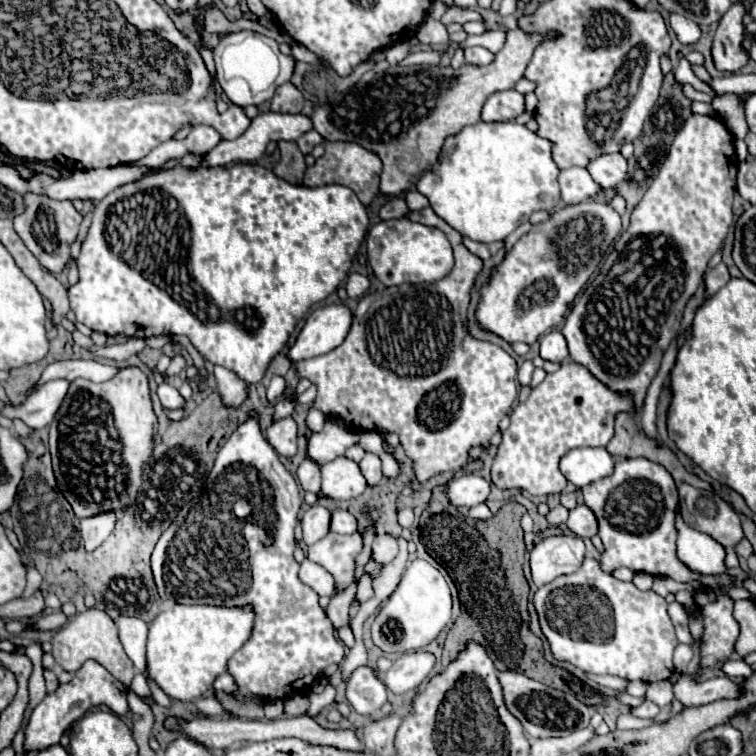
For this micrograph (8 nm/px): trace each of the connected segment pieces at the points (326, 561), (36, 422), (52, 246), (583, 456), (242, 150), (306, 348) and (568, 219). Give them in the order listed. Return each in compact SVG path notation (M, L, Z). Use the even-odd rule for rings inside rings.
M330 532L320 542L308 548L308 558L324 566L336 582L338 592L342 592L354 580L354 560L362 550L362 536L358 532L342 536Z
M64 378L50 380L44 386L40 386L24 404L6 406L2 410L2 414L10 420L18 418L30 428L44 428L54 420L60 404L68 392L68 386L70 386L70 380L64 380Z
M32 192L24 194L22 198L26 210L14 218L14 230L46 270L50 270L52 274L62 272L72 260L70 246L78 234L82 214L72 206L70 200L52 200L44 194L32 194Z
M576 448L560 460L560 470L576 488L614 472L614 458L606 448Z
M264 112L252 120L248 130L238 136L236 140L220 140L218 146L214 146L210 152L200 156L200 166L216 168L216 166L228 166L230 162L258 162L268 146L268 142L278 140L298 140L304 132L312 128L312 122L304 114L278 114L278 112Z
M326 304L308 314L294 346L288 352L292 362L322 356L338 348L352 326L352 312L346 304Z
M580 202L576 206L564 206L556 210L548 222L534 226L526 236L522 236L508 252L508 256L502 260L502 264L496 268L496 272L490 276L488 284L482 288L482 300L476 310L478 322L510 344L534 344L544 332L552 330L552 326L558 326L562 322L576 294L600 264L604 256L602 250L608 250L608 246L618 238L618 234L620 214L608 204Z

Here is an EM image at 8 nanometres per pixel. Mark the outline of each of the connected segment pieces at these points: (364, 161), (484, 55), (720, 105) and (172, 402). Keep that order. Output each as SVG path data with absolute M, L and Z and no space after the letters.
M326 142L324 146L326 146L326 154L318 158L314 166L308 168L304 176L304 186L314 188L314 186L326 186L326 184L342 184L354 190L364 206L370 206L370 202L378 194L380 174L382 174L382 162L378 154L362 148L360 144L350 144L350 142Z
M474 46L474 48L466 48L464 50L464 56L466 56L466 62L474 64L474 66L486 66L494 60L494 54L482 46Z
M724 94L714 98L712 102L714 110L726 120L726 126L730 128L734 138L744 138L748 132L748 124L744 118L744 104L736 94Z
M160 382L156 394L158 394L164 408L184 408L184 398L178 394L178 390L174 386Z

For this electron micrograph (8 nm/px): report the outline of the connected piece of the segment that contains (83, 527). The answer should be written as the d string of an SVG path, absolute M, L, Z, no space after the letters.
M106 512L106 514L98 514L98 516L92 516L92 518L84 518L80 522L80 536L82 536L82 546L86 552L92 552L94 548L98 548L106 538L108 534L112 532L116 524L116 514L114 512Z

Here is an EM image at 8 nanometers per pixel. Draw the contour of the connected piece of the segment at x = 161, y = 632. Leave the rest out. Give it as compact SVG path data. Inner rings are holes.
M174 604L172 608L160 612L150 624L148 632L148 674L156 684L176 700L196 700L208 694L212 682L226 672L226 664L232 654L250 638L254 626L252 606L208 606L208 604Z

